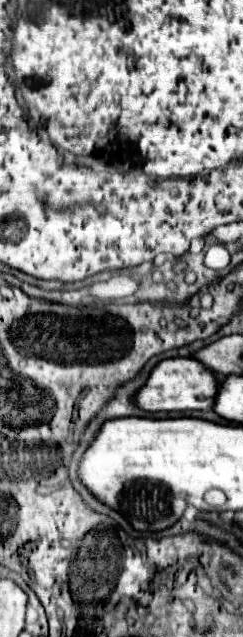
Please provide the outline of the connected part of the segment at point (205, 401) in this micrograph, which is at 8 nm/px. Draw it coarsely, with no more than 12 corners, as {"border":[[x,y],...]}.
{"border":[[195,358],[155,366],[133,402],[147,412],[211,410],[217,374]]}

